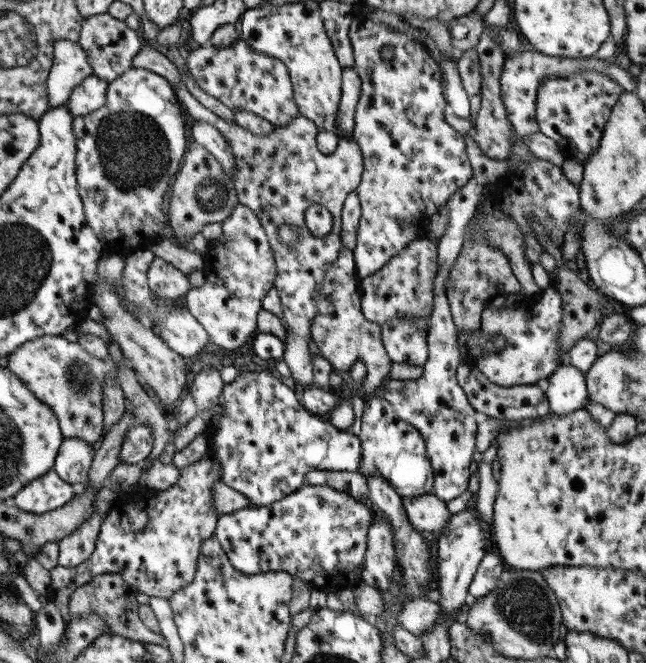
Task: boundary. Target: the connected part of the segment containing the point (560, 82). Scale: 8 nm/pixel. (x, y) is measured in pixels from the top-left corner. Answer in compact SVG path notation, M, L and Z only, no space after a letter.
M577 69L564 77L549 75L536 88L534 116L536 116L538 132L541 132L547 138L551 138L557 144L564 159L574 158L574 160L584 163L597 148L602 128L605 126L613 106L615 106L623 91L622 86L619 86L614 80L598 70Z

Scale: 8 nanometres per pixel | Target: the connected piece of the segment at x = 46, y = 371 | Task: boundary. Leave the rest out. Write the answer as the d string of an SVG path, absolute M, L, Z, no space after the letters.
M63 335L40 336L20 344L12 353L6 356L8 363L6 367L17 377L17 380L25 385L41 403L45 404L57 418L61 434L65 439L81 439L92 445L99 438L102 438L102 404L103 384L115 382L119 384L118 370L120 366L107 355L105 359L97 359L89 355L77 343L69 342Z

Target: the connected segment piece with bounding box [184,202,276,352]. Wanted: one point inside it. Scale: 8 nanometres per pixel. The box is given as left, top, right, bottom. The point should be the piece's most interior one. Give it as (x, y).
(239, 269)

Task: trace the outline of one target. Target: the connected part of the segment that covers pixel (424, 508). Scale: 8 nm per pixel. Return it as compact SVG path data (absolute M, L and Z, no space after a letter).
M432 493L421 496L401 497L401 504L409 525L417 531L441 533L449 524L449 512L443 500Z

